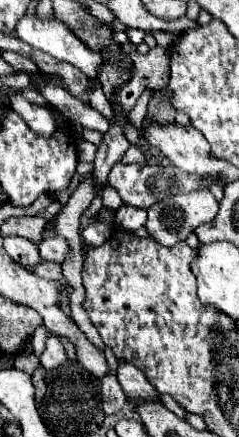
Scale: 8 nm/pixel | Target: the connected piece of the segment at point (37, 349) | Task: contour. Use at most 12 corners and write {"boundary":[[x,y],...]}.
{"boundary":[[40,326],[35,330],[31,346],[35,355],[41,355],[49,334],[54,333]]}

